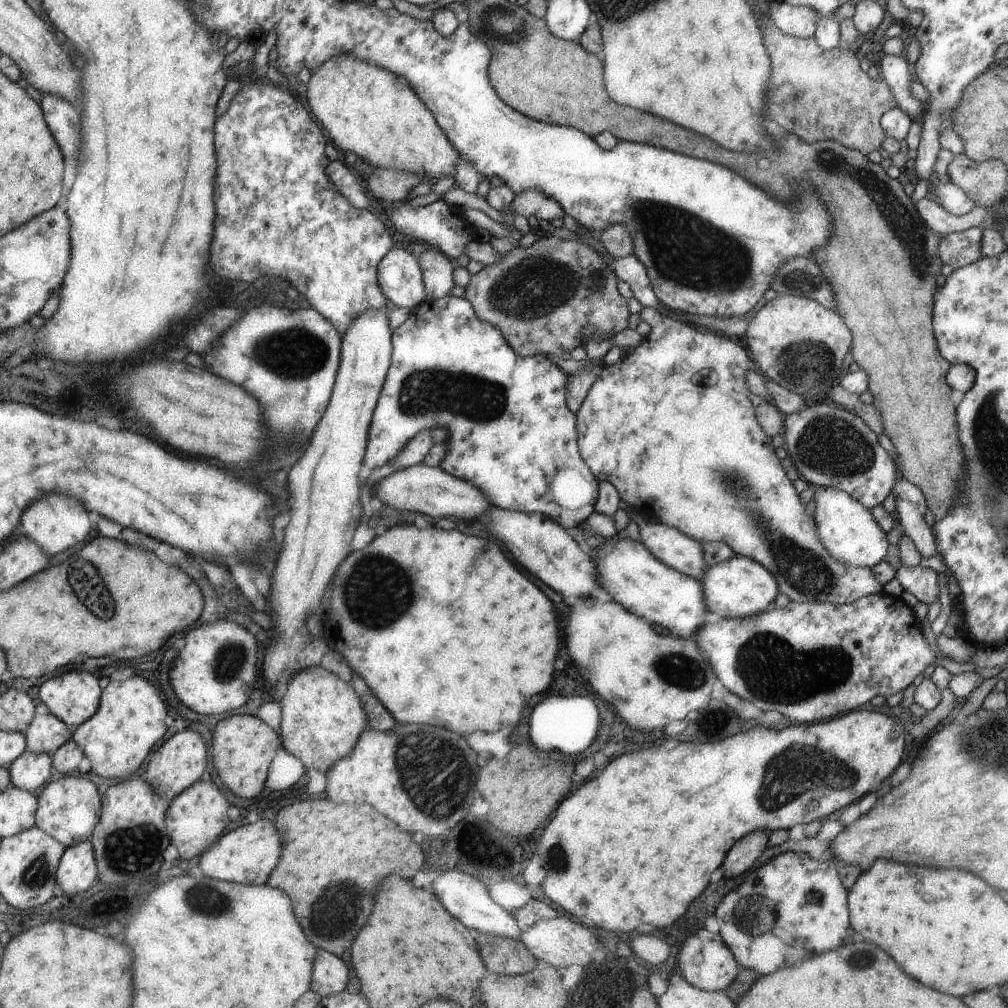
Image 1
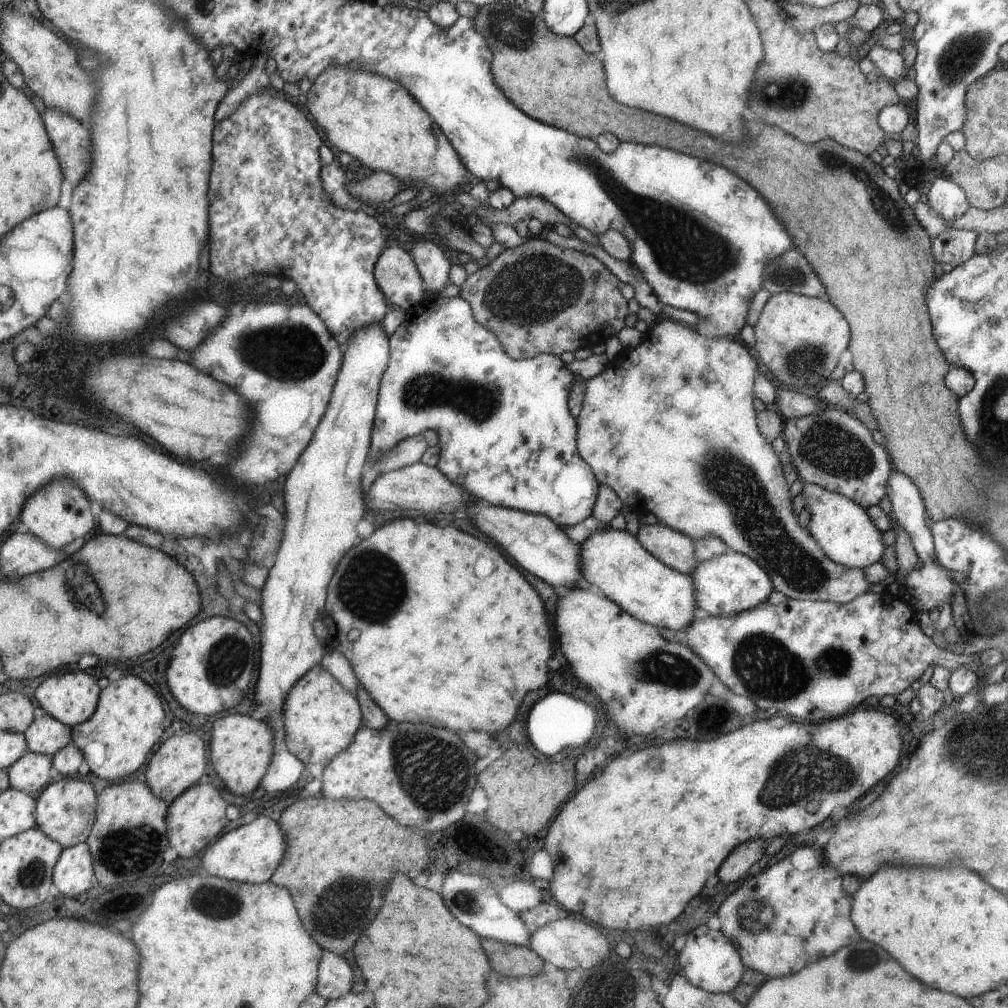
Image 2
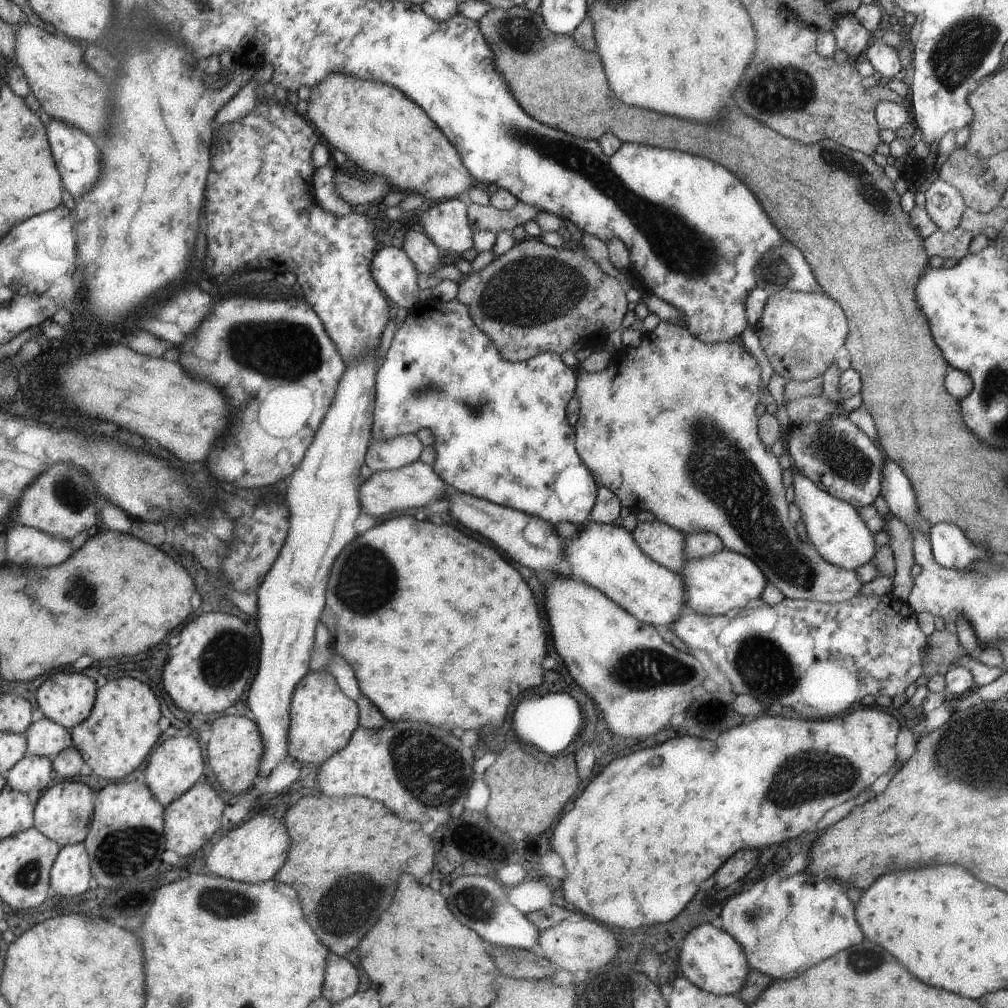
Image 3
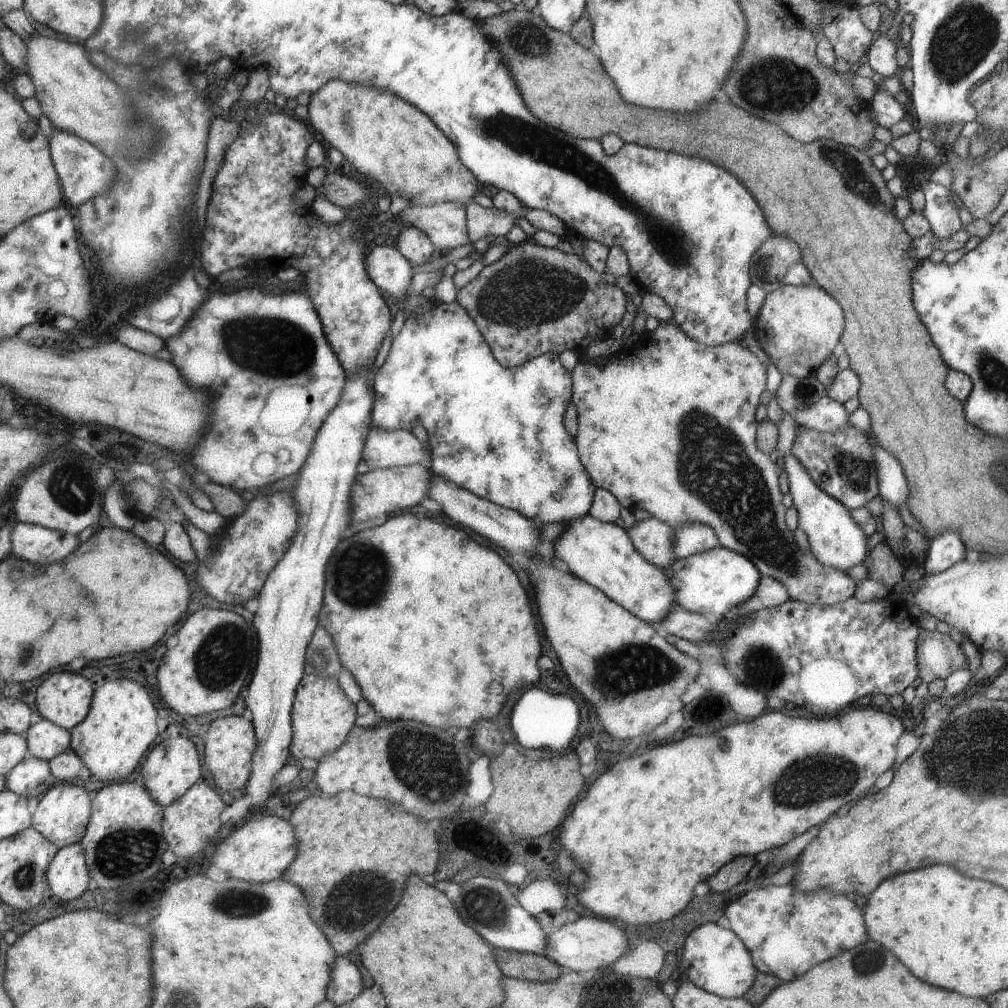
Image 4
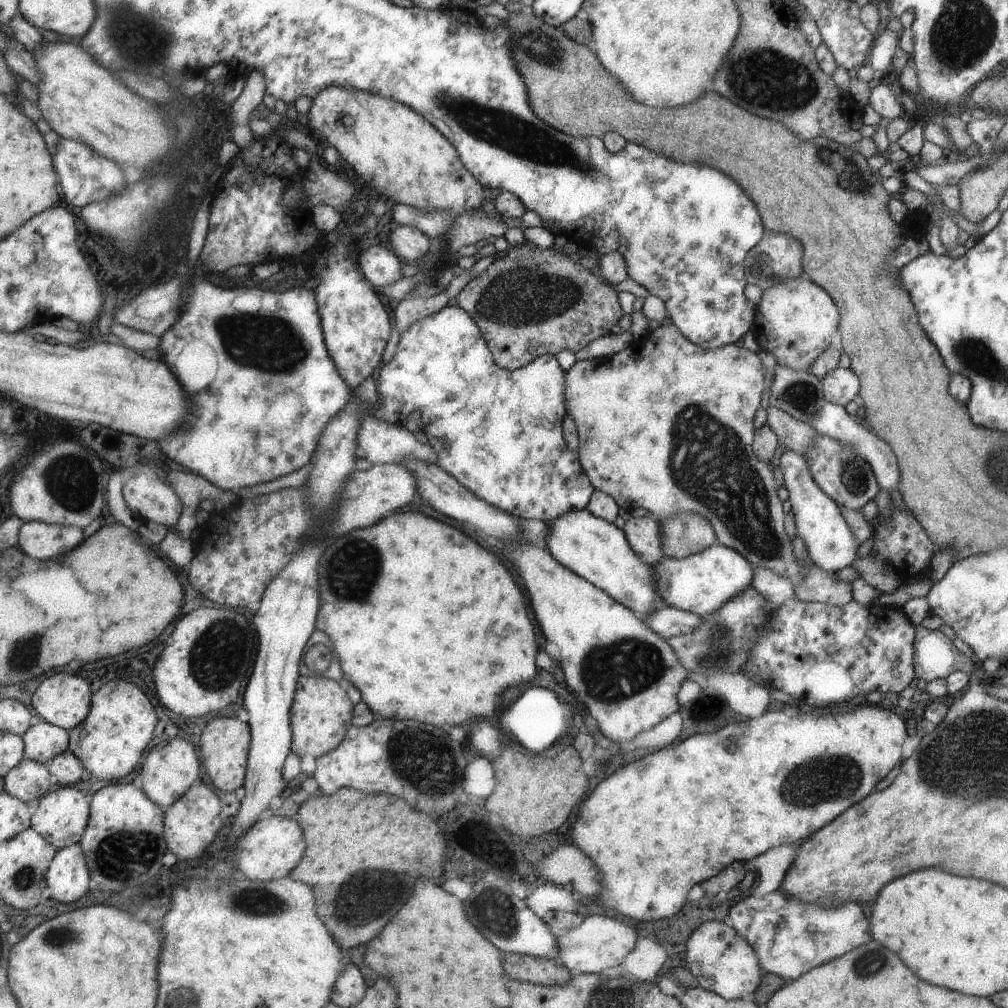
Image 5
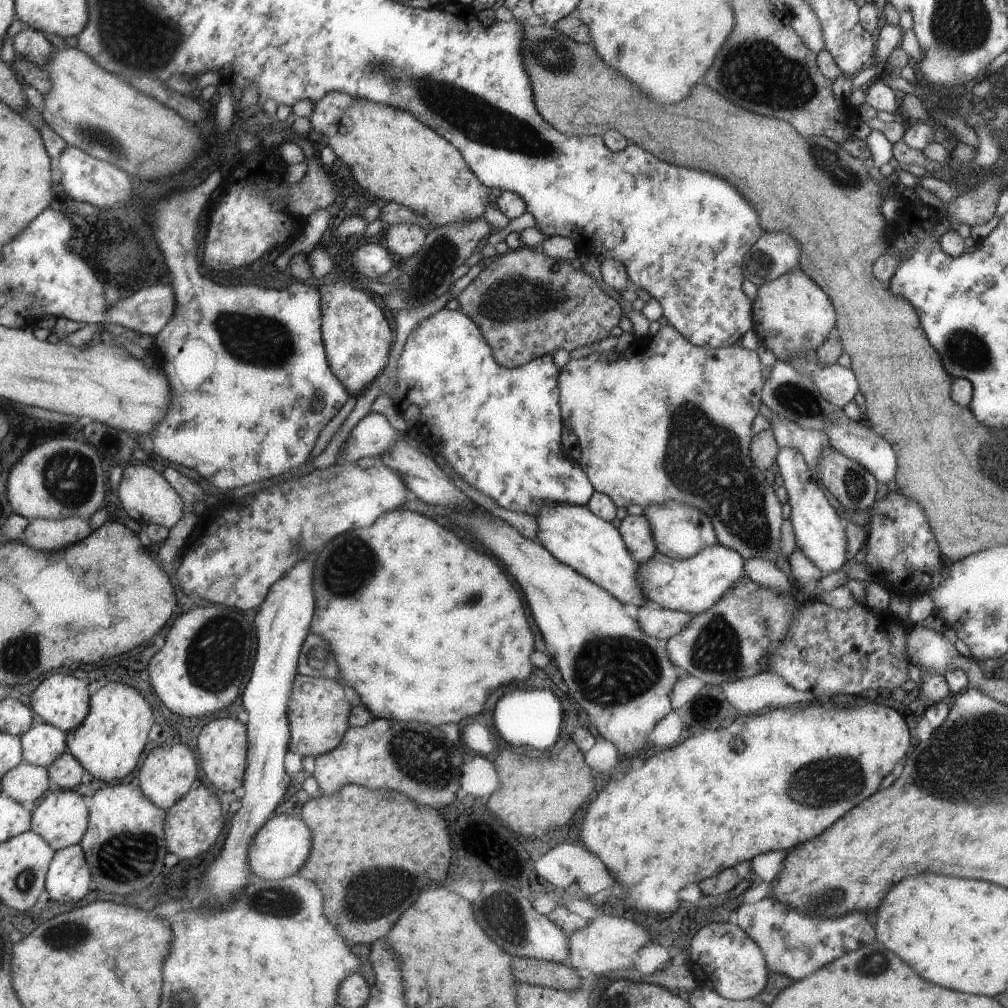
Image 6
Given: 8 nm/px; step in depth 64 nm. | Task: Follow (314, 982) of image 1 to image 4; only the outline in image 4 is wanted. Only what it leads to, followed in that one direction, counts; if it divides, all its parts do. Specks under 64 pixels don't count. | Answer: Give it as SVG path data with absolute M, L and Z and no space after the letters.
M340 955L331 966L329 982L325 986L325 999L340 1006L343 1002L353 1000L361 992L361 984L359 970L345 956Z

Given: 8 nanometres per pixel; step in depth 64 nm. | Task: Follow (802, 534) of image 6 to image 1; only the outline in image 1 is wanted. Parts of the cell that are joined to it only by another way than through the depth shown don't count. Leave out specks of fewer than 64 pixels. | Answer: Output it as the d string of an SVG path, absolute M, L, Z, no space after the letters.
M813 488L812 501L815 503L814 522L818 538L833 559L855 567L873 567L885 559L888 541L871 510L863 507L845 492L833 488Z

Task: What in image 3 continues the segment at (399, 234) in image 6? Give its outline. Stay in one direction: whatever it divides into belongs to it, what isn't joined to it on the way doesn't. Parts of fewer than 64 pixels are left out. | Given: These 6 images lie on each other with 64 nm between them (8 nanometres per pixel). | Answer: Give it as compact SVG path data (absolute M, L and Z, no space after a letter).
M411 229L406 232L401 249L409 256L417 272L433 276L443 270L440 264L444 253L422 231Z

